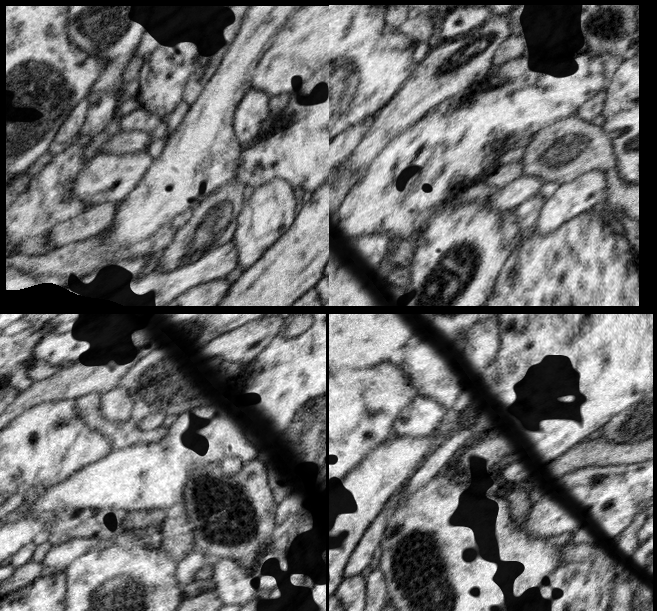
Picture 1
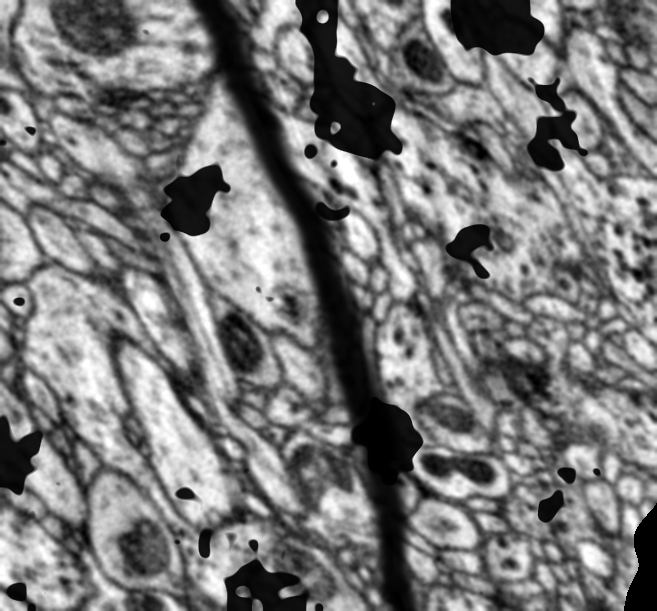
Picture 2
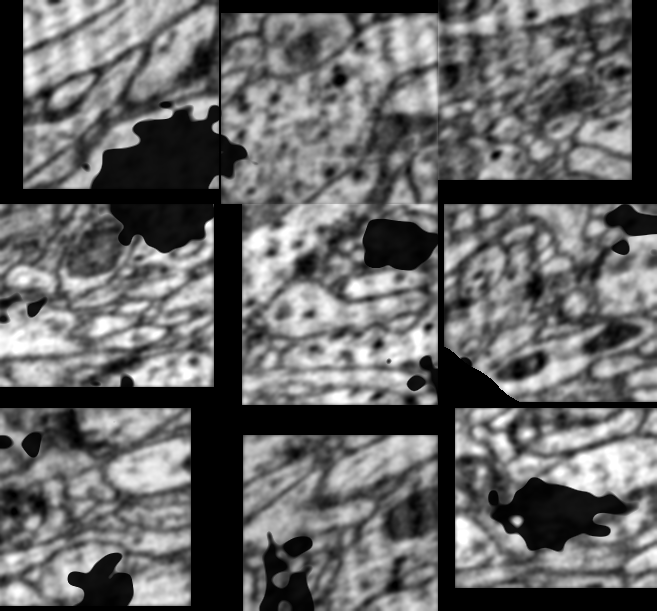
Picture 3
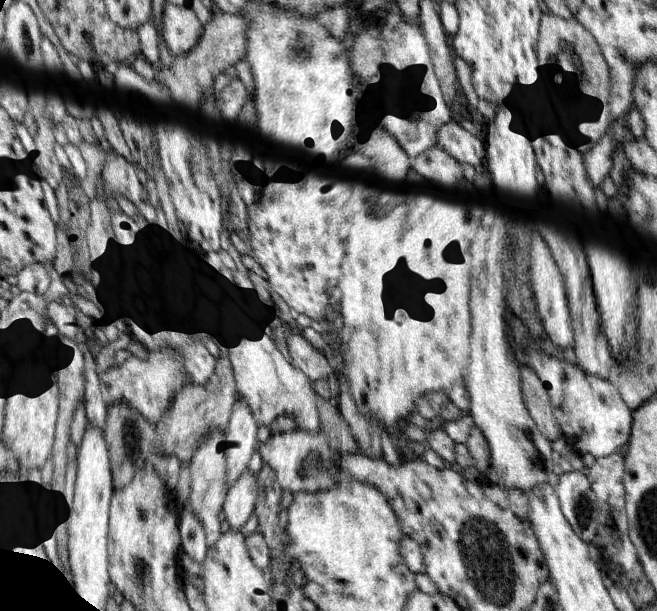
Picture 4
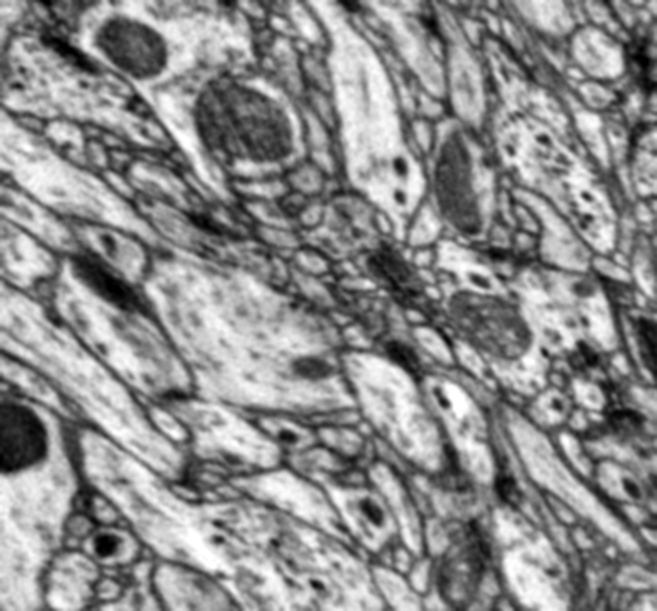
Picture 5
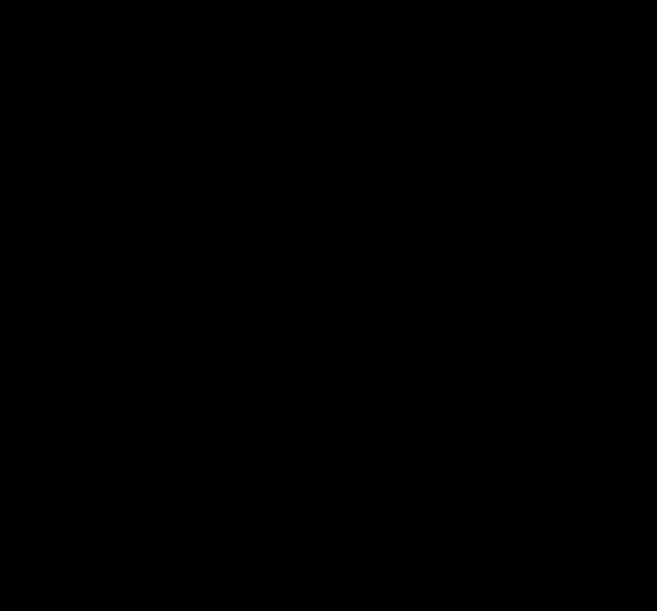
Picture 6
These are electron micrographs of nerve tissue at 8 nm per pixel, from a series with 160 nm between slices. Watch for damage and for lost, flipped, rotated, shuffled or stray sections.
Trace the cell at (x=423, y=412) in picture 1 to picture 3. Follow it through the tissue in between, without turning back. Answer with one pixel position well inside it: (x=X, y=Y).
(x=64, y=96)

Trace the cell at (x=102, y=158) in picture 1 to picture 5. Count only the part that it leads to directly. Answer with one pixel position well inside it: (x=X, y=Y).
(x=65, y=137)

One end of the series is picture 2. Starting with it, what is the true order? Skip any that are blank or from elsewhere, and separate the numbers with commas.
2, 4, 3, 5, 1

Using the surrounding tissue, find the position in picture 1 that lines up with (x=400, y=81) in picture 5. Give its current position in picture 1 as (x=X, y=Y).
(x=107, y=444)

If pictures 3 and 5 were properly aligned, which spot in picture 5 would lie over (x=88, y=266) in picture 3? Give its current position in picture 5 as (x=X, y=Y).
(x=281, y=125)

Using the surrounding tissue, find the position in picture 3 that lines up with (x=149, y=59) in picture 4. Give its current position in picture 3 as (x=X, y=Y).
(x=521, y=232)

